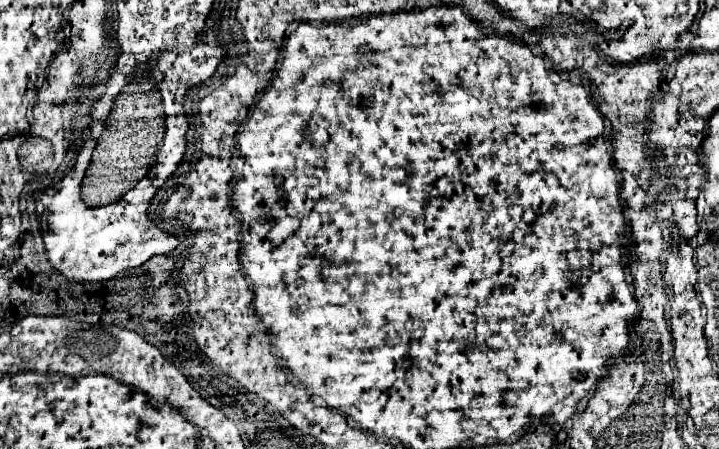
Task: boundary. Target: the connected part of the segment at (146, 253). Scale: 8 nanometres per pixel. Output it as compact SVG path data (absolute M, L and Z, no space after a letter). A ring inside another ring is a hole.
M91 152L79 153L74 169L58 183L54 183L46 193L36 191L36 215L42 229L42 239L46 247L46 255L50 259L50 265L60 271L68 281L78 283L102 283L112 277L116 277L120 271L128 271L134 267L140 267L144 261L148 261L152 255L168 253L178 245L178 239L172 237L168 231L158 229L152 225L146 217L148 203L156 189L164 183L164 179L170 175L170 167L176 169L176 165L182 161L184 153L158 153L154 167L156 177L144 175L142 181L136 183L134 189L122 195L120 201L104 207L86 207L80 199L80 183L86 172L86 167L92 158Z

